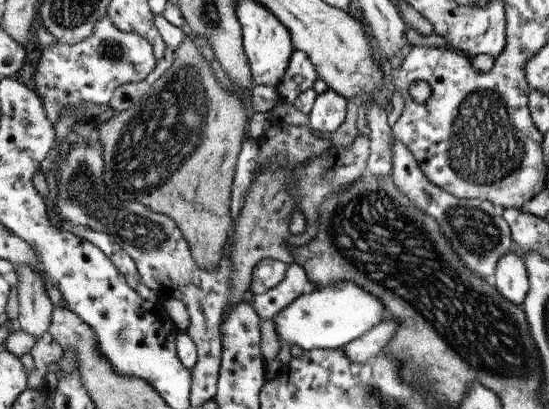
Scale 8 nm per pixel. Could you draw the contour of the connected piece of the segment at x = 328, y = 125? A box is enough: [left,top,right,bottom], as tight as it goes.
[309,89,346,133]

